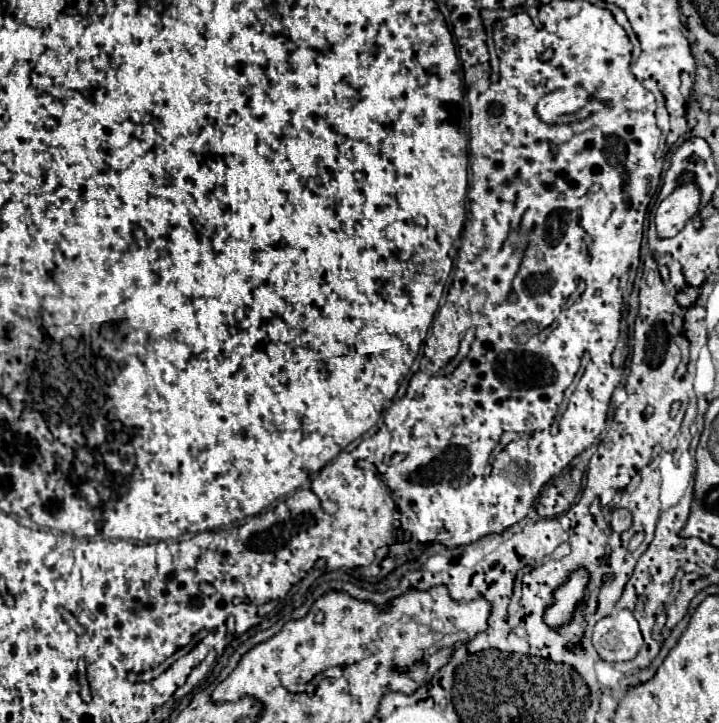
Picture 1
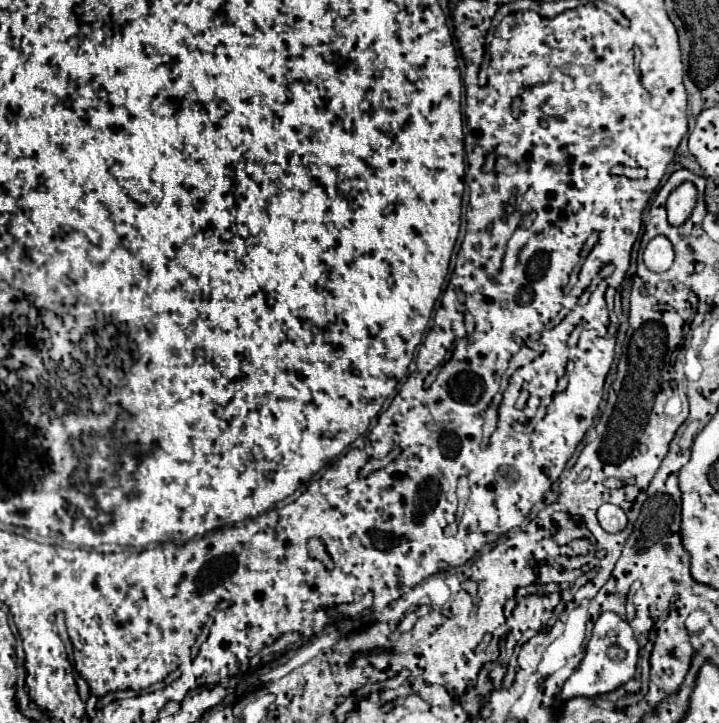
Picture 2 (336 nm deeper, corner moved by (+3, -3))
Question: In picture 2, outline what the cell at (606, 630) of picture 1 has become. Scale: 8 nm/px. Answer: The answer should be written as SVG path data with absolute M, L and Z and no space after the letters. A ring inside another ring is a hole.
M602 613L594 625L594 631L588 641L586 655L584 655L580 667L562 685L560 699L572 699L576 695L596 697L596 695L604 695L608 691L618 689L634 675L636 661L638 661L638 649L640 647L638 647L632 627L624 619L620 619L616 613Z

